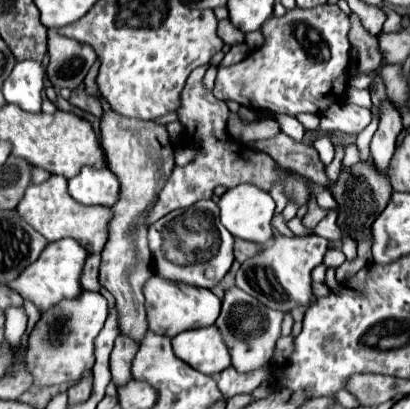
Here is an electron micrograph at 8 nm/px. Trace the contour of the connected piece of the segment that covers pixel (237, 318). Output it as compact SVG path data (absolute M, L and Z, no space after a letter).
M237 286L229 288L225 292L223 298L223 306L221 306L221 314L217 318L217 328L223 334L223 340L229 348L231 354L231 362L235 366L235 370L239 372L251 372L255 368L261 368L265 364L269 364L275 342L281 334L281 322L283 322L283 312L281 310L273 310L267 306L261 306L261 302L249 294L245 294L243 290L239 290Z

